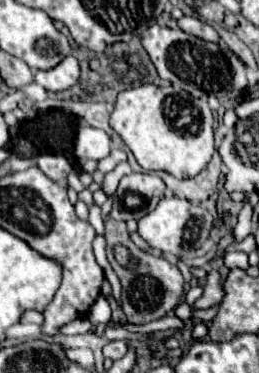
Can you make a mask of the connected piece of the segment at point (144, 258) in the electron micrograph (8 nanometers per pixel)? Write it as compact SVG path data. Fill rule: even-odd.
M107 219L105 221L105 239L107 239L107 259L109 259L111 267L115 269L115 273L119 275L121 285L123 285L123 313L125 313L127 321L135 323L135 325L149 323L149 321L165 317L169 311L173 311L177 307L179 299L183 297L183 285L185 285L183 275L179 273L179 269L173 263L169 263L167 259L151 257L147 251L139 249L129 239L129 231L127 231L127 225L123 221ZM115 243L123 243L139 259L139 267L135 271L127 271L115 261L115 257L113 257L113 245Z

